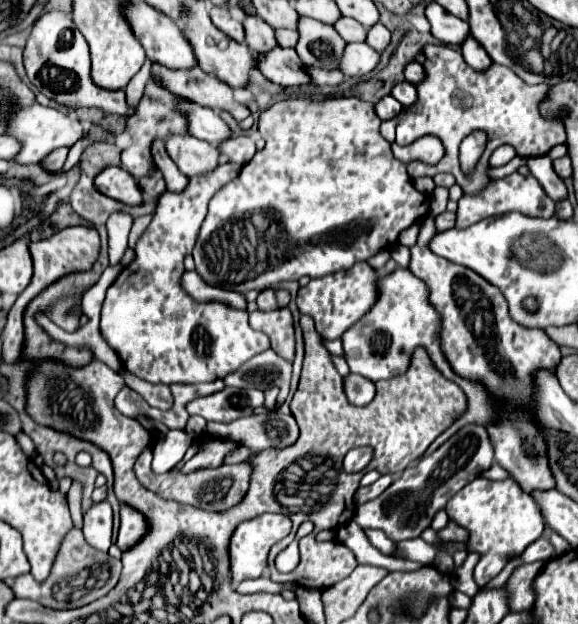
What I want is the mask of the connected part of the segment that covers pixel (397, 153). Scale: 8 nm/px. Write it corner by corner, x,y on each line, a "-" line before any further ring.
425,135
408,146
394,142
391,149
395,158
404,163
417,160
429,165
438,163
445,153
442,142
433,135

